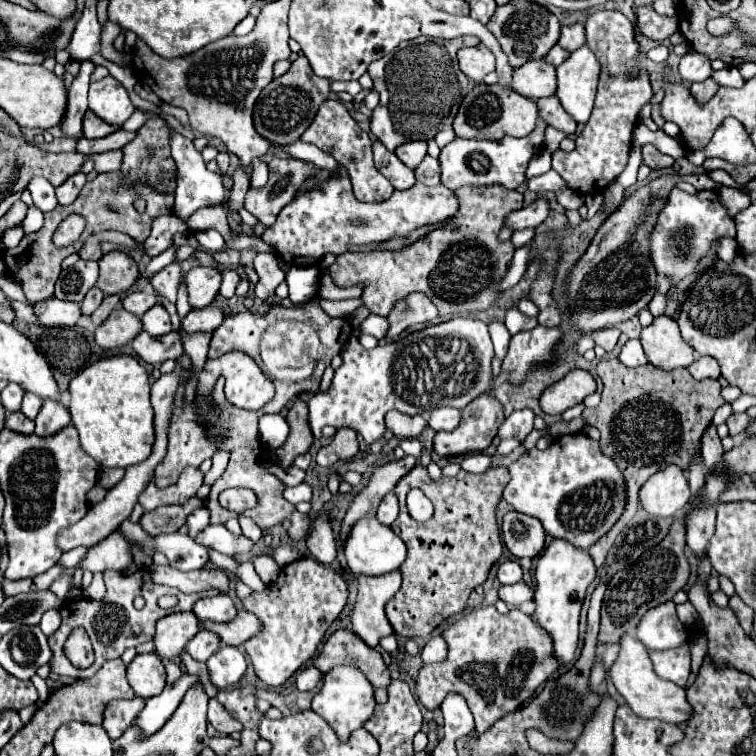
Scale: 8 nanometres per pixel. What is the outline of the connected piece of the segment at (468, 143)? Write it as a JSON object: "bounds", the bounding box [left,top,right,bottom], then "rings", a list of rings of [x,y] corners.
{"bounds":[440,120,546,190],"rings":[[[538,120],[532,134],[524,138],[504,138],[500,142],[490,140],[468,140],[454,138],[440,150],[440,166],[442,166],[442,184],[450,190],[458,190],[462,186],[492,186],[500,184],[504,188],[516,190],[526,180],[526,168],[530,158],[542,148],[546,122]]]}

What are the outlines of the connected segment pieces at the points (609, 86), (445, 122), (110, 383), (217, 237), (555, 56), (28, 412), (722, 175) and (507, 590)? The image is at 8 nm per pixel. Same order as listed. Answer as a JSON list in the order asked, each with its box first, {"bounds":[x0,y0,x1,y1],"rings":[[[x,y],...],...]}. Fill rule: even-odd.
[{"bounds":[552,10,652,194],"rings":[[[616,10],[594,12],[586,20],[584,28],[586,28],[586,44],[592,48],[592,52],[602,64],[598,94],[592,116],[576,140],[576,148],[572,152],[556,150],[552,154],[552,168],[574,192],[596,194],[604,192],[604,188],[610,182],[614,182],[624,170],[632,146],[632,130],[636,126],[640,108],[652,98],[652,86],[646,68],[636,66],[638,58],[636,28],[622,12]],[[630,70],[640,70],[640,78],[630,80],[628,78]]]},{"bounds":[368,36,480,150],"rings":[[[420,36],[372,62],[368,74],[374,80],[374,90],[380,94],[380,104],[370,118],[370,132],[374,138],[378,138],[388,150],[394,150],[402,142],[430,140],[436,132],[452,126],[468,84],[466,74],[458,68],[456,50],[476,44],[480,44],[476,36],[460,36],[454,40]]]},{"bounds":[70,354,154,468],"rings":[[[120,354],[90,364],[72,378],[70,396],[70,416],[80,434],[82,448],[100,466],[128,468],[150,456],[154,444],[150,382],[136,358]]]},{"bounds":[194,230,224,252],"rings":[[[204,230],[204,232],[196,232],[196,236],[194,236],[196,240],[198,240],[198,244],[206,250],[206,252],[218,252],[218,250],[222,250],[222,246],[224,246],[224,238],[222,238],[222,234],[220,232],[216,232],[216,230]]]},{"bounds":[544,44,570,66],"rings":[[[556,44],[556,46],[546,54],[546,58],[544,58],[544,60],[546,60],[548,64],[552,64],[552,66],[560,66],[568,56],[570,56],[570,52],[568,52],[568,50],[564,50],[564,48],[560,48],[560,46]]]},{"bounds":[22,392,42,420],"rings":[[[26,392],[24,400],[22,400],[22,412],[24,412],[24,416],[30,418],[30,420],[34,420],[36,414],[40,412],[40,408],[42,408],[42,400],[38,396],[32,396],[32,394]]]},{"bounds":[708,170,746,194],"rings":[[[716,170],[716,172],[710,172],[708,176],[710,176],[714,182],[722,184],[722,186],[730,186],[730,188],[736,188],[736,190],[740,190],[740,192],[744,192],[744,194],[746,194],[746,190],[744,190],[742,186],[738,186],[738,184],[736,184],[736,182],[734,182],[734,180],[732,180],[732,178],[730,178],[730,176],[724,172],[724,170]]]},{"bounds":[498,582,532,606],"rings":[[[518,582],[512,586],[500,586],[498,598],[502,602],[506,602],[508,606],[520,606],[522,602],[532,600],[532,588],[528,588],[524,582]]]}]

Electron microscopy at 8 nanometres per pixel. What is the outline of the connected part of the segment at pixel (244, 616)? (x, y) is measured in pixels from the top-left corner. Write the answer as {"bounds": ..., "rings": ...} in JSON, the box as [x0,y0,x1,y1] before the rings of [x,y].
{"bounds":[212,612,260,646],"rings":[[[238,612],[238,616],[232,622],[212,622],[212,632],[218,634],[222,644],[228,646],[240,646],[246,640],[250,640],[252,636],[256,636],[256,632],[260,630],[260,620],[256,620],[256,616],[252,616],[250,612]]]}

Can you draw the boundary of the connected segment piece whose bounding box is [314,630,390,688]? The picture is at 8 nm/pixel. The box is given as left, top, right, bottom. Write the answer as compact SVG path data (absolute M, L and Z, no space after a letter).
M336 630L314 660L314 666L324 674L340 664L356 664L374 688L388 688L390 684L390 672L382 656L374 648L362 644L362 640L356 640L348 630Z

